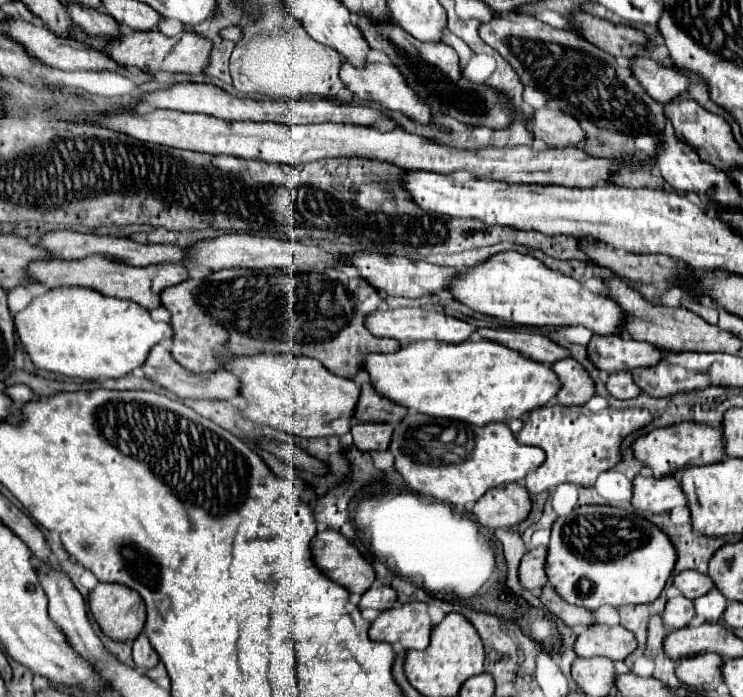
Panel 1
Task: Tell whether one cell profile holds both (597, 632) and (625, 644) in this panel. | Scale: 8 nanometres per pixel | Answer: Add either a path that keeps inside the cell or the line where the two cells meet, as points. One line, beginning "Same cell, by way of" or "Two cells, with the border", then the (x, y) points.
Same cell, by way of (610, 644)

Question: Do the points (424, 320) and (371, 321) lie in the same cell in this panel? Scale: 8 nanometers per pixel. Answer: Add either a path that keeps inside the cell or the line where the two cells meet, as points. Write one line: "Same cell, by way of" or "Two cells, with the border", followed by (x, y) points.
Same cell, by way of (403, 324)

